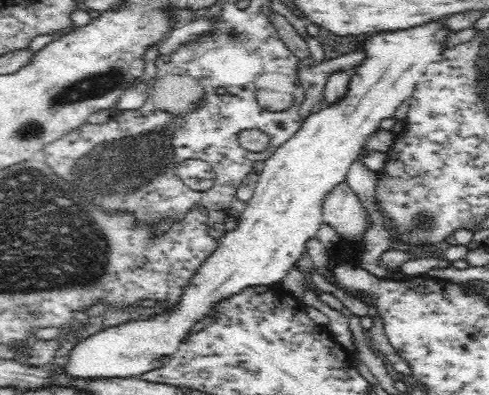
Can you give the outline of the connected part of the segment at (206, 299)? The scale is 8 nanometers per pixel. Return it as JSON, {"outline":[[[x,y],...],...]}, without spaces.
{"outline":[[[445,19],[427,21],[423,25],[415,25],[409,29],[395,29],[395,31],[379,31],[379,33],[365,33],[361,41],[360,55],[350,66],[351,78],[347,75],[345,89],[330,101],[322,100],[319,105],[305,115],[305,119],[298,122],[298,127],[285,139],[281,145],[273,149],[273,153],[263,160],[262,171],[256,172],[253,186],[250,187],[250,198],[244,202],[240,213],[239,223],[232,231],[226,231],[218,240],[217,247],[209,253],[197,274],[191,277],[180,297],[180,305],[176,311],[165,311],[149,317],[147,320],[131,320],[129,322],[106,327],[94,335],[87,336],[83,341],[75,344],[68,351],[65,366],[69,372],[76,375],[104,375],[111,377],[135,377],[143,371],[149,372],[165,356],[171,356],[177,350],[177,345],[183,338],[190,335],[189,328],[201,319],[201,313],[211,301],[217,297],[225,297],[225,293],[237,293],[243,285],[257,285],[257,283],[279,282],[287,269],[296,263],[301,253],[305,250],[305,241],[315,238],[319,226],[323,224],[321,203],[323,197],[333,189],[333,185],[347,178],[348,167],[359,156],[368,137],[379,128],[380,122],[394,116],[397,108],[409,100],[409,93],[413,91],[418,81],[428,76],[429,63],[433,57],[441,55],[443,41],[447,39],[449,27]]]}

